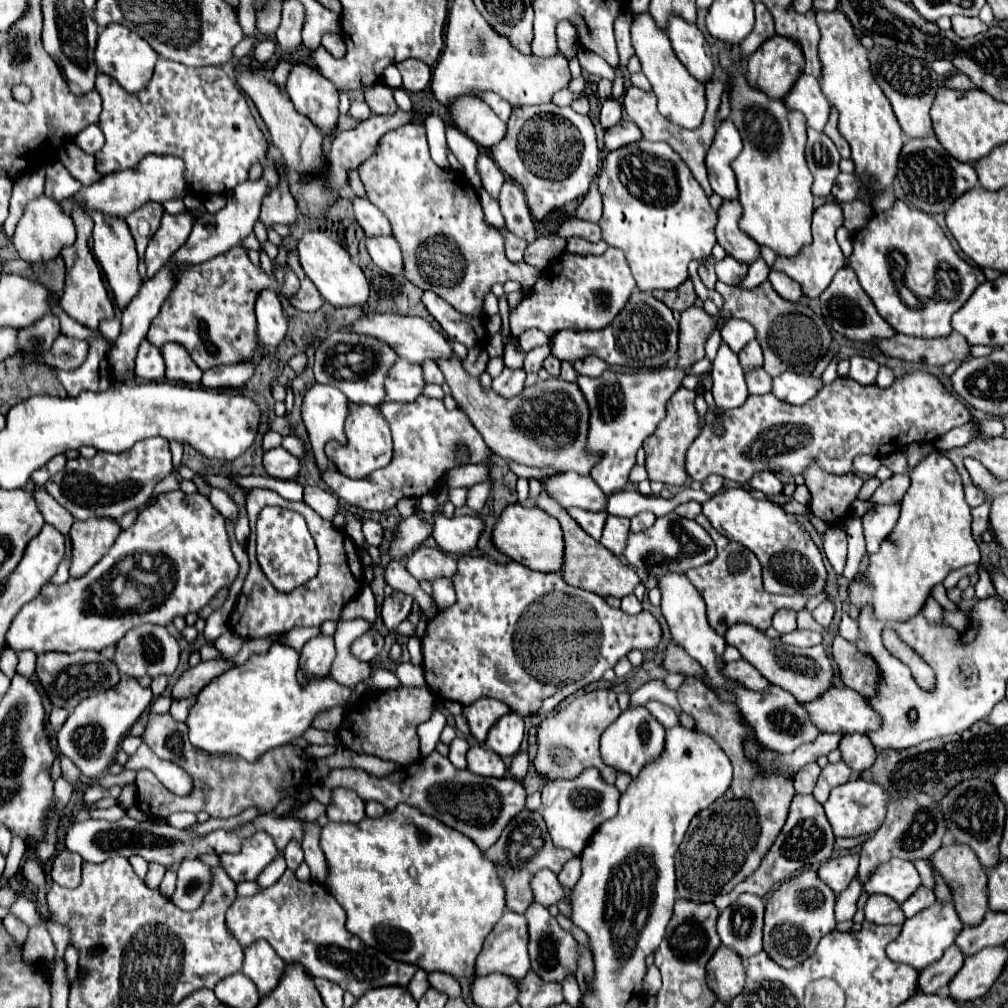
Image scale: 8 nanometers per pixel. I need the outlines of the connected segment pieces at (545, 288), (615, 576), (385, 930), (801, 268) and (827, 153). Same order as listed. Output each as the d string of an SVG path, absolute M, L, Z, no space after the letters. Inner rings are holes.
M608 248L600 256L580 256L580 254L564 254L560 260L542 270L540 280L532 286L532 290L524 296L520 304L510 310L510 332L520 336L528 328L540 328L546 334L556 334L558 330L602 330L602 326L610 324L614 316L626 306L630 294L636 290L636 282L630 274L630 266L618 248Z
M540 494L536 500L536 506L542 508L544 512L548 512L550 516L554 516L564 532L564 542L566 542L566 558L564 558L564 580L570 586L578 586L584 588L588 592L594 592L598 596L616 596L616 598L624 598L628 594L634 592L636 584L640 582L638 574L634 568L620 564L620 560L610 554L610 550L606 550L600 542L594 542L594 538L586 538L586 534L582 534L582 530L578 530L578 524L570 518L570 514L566 514L566 510L562 510L562 506L558 506L558 502L554 502L552 498L548 498L546 494Z
M398 804L392 812L386 812L380 818L362 818L358 824L344 824L344 822L328 822L322 828L322 836L320 836L320 848L326 856L326 864L328 864L328 874L326 874L326 888L330 894L334 894L334 898L338 900L338 904L346 910L348 918L346 918L346 928L348 932L352 932L354 936L358 936L366 946L370 948L382 948L390 958L398 960L398 962L412 962L418 968L426 970L426 972L446 972L452 974L456 978L472 978L474 976L474 962L476 956L482 950L482 942L488 936L488 932L494 928L494 924L498 922L498 918L504 912L504 886L500 882L500 878L496 876L494 864L490 864L482 852L478 850L478 846L464 834L456 832L454 828L448 828L446 824L442 824L440 820L426 816L422 812L418 812L418 808L412 808L408 804ZM412 816L414 824L408 824L406 818Z
M824 204L824 206L816 208L814 220L812 220L814 242L810 246L806 246L806 250L802 250L802 254L798 254L798 258L776 258L774 270L782 270L790 278L794 278L802 286L802 292L806 298L820 296L832 282L834 274L846 264L846 258L836 242L836 230L842 226L842 222L844 222L844 218L842 218L842 210L838 204Z
M808 130L808 142L806 142L806 162L810 172L814 174L814 196L826 196L832 190L832 184L836 176L840 174L838 162L840 154L830 142L830 138L824 132Z

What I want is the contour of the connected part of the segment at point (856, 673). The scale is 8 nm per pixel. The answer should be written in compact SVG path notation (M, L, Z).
M836 636L832 656L838 664L838 672L846 688L856 690L864 698L874 692L874 686L878 682L878 670L874 670L874 662L870 662L864 654L858 654L858 648L852 642Z

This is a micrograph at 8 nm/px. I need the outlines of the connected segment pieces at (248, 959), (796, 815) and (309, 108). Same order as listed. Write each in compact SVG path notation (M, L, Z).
M258 942L258 946L250 946L244 950L244 968L242 972L256 984L260 996L268 996L280 982L286 964L274 950L270 950L268 942Z
M796 794L792 800L792 806L790 806L788 820L786 820L782 832L778 834L776 842L772 844L770 852L762 858L762 864L758 866L758 870L752 872L746 880L742 880L730 894L718 896L714 900L714 904L718 906L718 910L724 910L742 892L754 892L756 896L766 896L782 880L790 878L792 874L796 874L798 870L802 870L806 866L816 866L816 864L830 860L832 854L834 854L834 832L824 814L824 808L820 806L820 802L816 802L816 798L812 794L806 794L806 796Z
M296 64L294 66L294 74L290 74L288 78L288 84L286 84L286 92L294 104L294 108L312 120L312 124L318 126L318 130L324 134L324 136L332 136L332 132L336 130L336 124L338 124L338 88L322 78L314 68L310 66L302 66L302 64Z

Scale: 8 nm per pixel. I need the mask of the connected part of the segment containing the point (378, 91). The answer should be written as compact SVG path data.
M378 84L374 90L364 90L364 96L372 114L392 114L398 110L392 90L384 84Z

